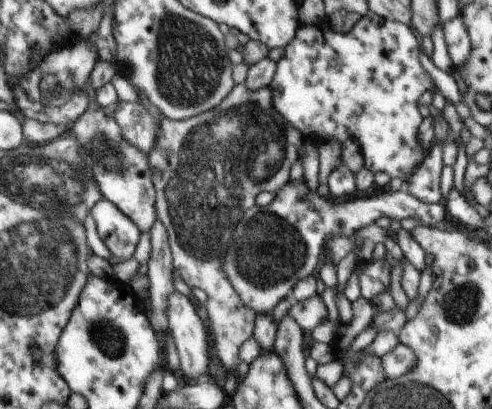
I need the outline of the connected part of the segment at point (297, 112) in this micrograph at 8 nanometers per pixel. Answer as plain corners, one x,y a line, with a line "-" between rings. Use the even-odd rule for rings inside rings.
369,11
360,17
348,34
338,34
317,25
302,26
285,49
284,56
276,61
276,74
269,84
272,106
280,116
306,134
306,138
314,138
319,143
328,138
338,140
340,144
350,138
356,140
360,144
364,166
371,176
384,172
392,179
400,177
404,180
420,168
428,152
424,152
418,142
418,128
422,122
418,98
436,87
420,64
420,44
412,28

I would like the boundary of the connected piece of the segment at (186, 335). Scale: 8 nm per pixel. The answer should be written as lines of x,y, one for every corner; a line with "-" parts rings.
174,291
168,298
168,328
180,360
180,373
190,380
204,381
210,363
209,330
202,324
190,298

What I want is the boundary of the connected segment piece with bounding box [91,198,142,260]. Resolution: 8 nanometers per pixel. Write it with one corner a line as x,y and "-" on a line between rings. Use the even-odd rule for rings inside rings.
102,198
91,208
98,234
114,256
132,258
140,244
142,230
113,202

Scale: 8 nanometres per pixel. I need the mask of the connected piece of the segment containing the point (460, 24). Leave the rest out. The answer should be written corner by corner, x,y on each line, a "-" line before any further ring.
459,15
454,20
444,22
442,32
444,32
448,52
454,67
460,68
460,66
464,66
468,62
472,50
472,43
470,42
469,31
466,30
465,20

